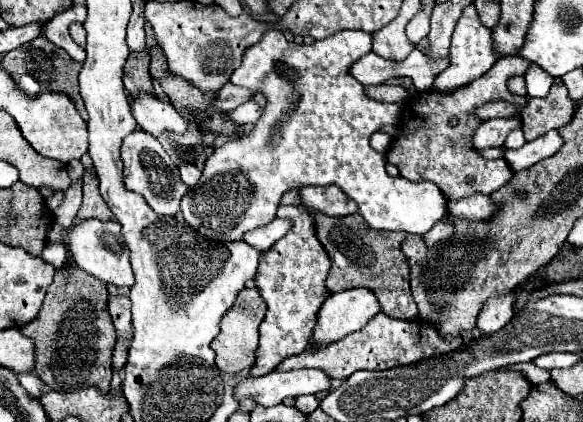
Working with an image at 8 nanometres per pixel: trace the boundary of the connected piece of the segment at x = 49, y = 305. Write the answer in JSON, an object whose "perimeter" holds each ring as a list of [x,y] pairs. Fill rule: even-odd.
{"perimeter":[[[71,266],[69,270],[61,268],[55,272],[55,280],[47,290],[45,304],[39,312],[39,316],[21,326],[23,334],[33,340],[35,344],[35,374],[53,390],[57,392],[75,392],[83,386],[99,386],[103,392],[109,390],[111,384],[111,356],[115,346],[115,328],[111,322],[111,314],[107,310],[107,284],[99,278],[91,278],[91,274],[79,270],[77,266]]]}

